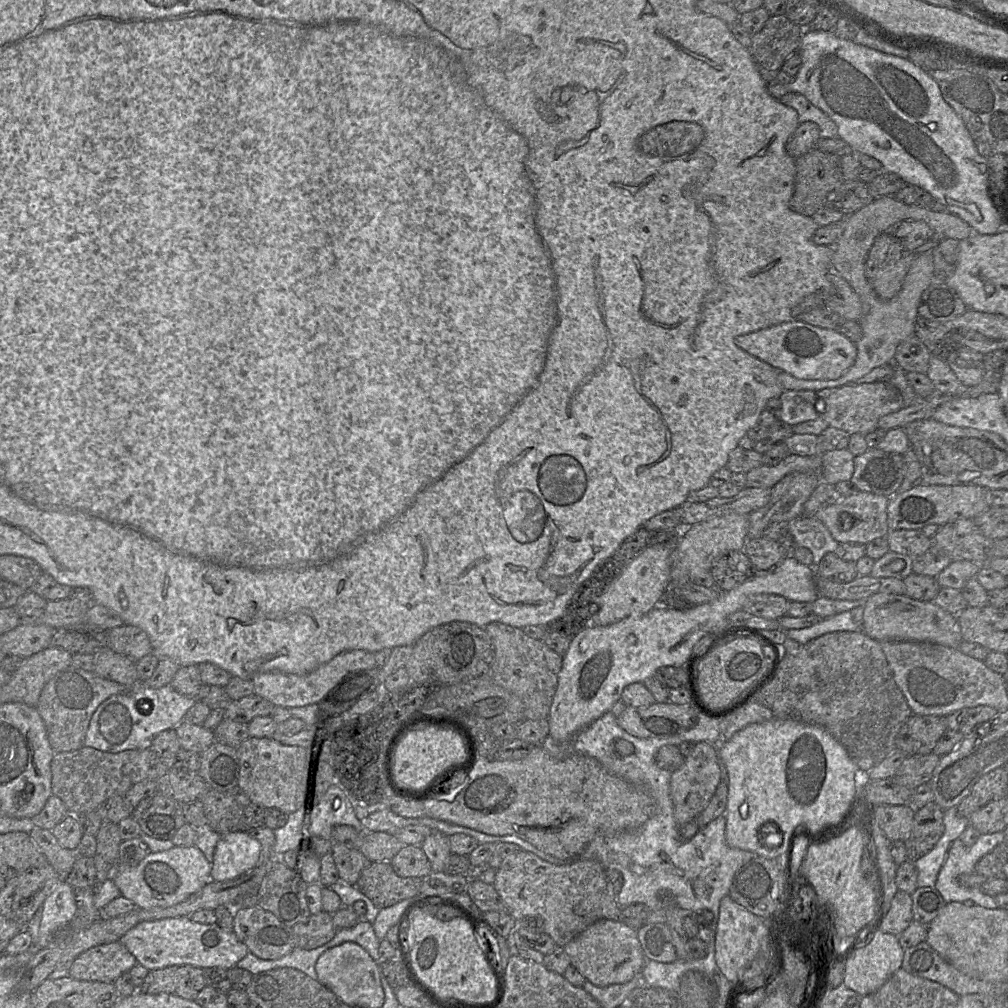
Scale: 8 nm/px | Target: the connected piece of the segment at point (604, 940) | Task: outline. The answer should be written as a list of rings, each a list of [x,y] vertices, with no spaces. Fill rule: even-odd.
[[[600,919],[589,925],[563,948],[570,958],[571,965],[596,986],[628,982],[642,970],[646,962],[637,930],[620,920]]]

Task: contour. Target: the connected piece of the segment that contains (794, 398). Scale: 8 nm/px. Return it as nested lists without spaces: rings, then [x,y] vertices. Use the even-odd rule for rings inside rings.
[[[785,390],[780,395],[782,407],[779,420],[792,426],[820,417],[815,408],[817,395],[814,390]]]

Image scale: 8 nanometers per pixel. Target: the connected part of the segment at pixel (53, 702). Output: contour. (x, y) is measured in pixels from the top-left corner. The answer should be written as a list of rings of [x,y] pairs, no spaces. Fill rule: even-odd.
[[[73,666],[55,675],[42,689],[36,706],[54,753],[83,748],[90,720],[98,706],[113,695],[127,692],[129,688]]]

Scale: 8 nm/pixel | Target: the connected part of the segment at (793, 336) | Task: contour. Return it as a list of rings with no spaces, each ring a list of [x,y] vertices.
[[[791,320],[736,337],[738,347],[800,379],[834,380],[855,362],[856,343],[837,330],[826,329],[801,320]]]

